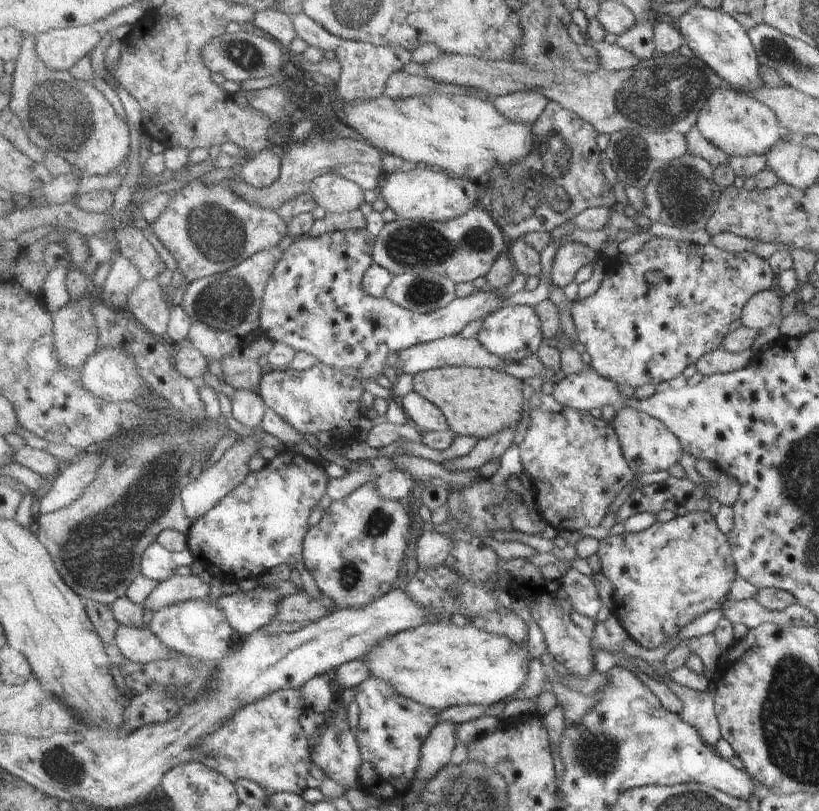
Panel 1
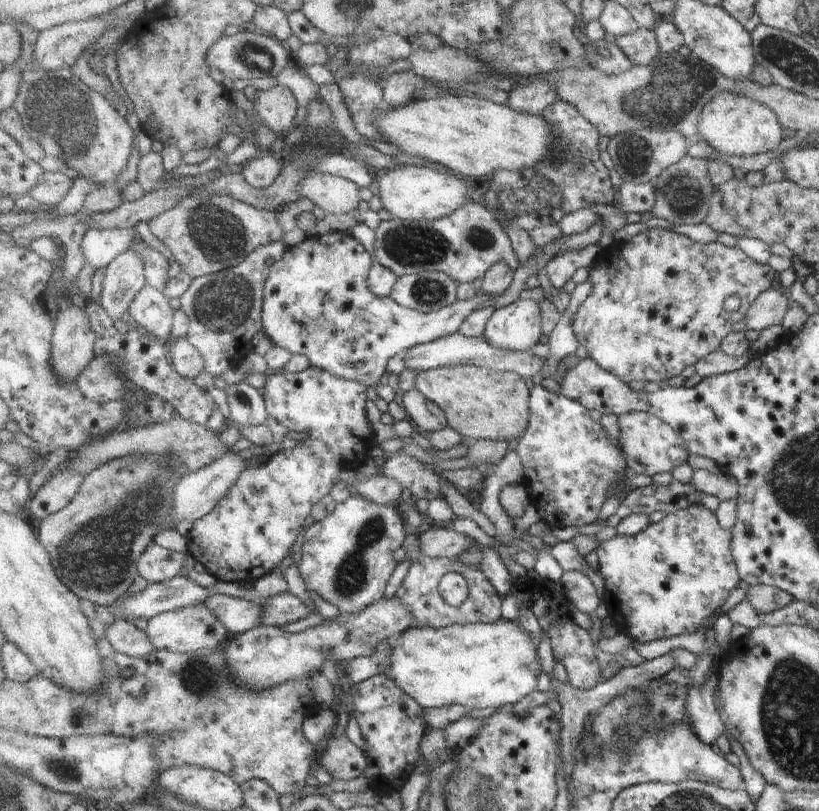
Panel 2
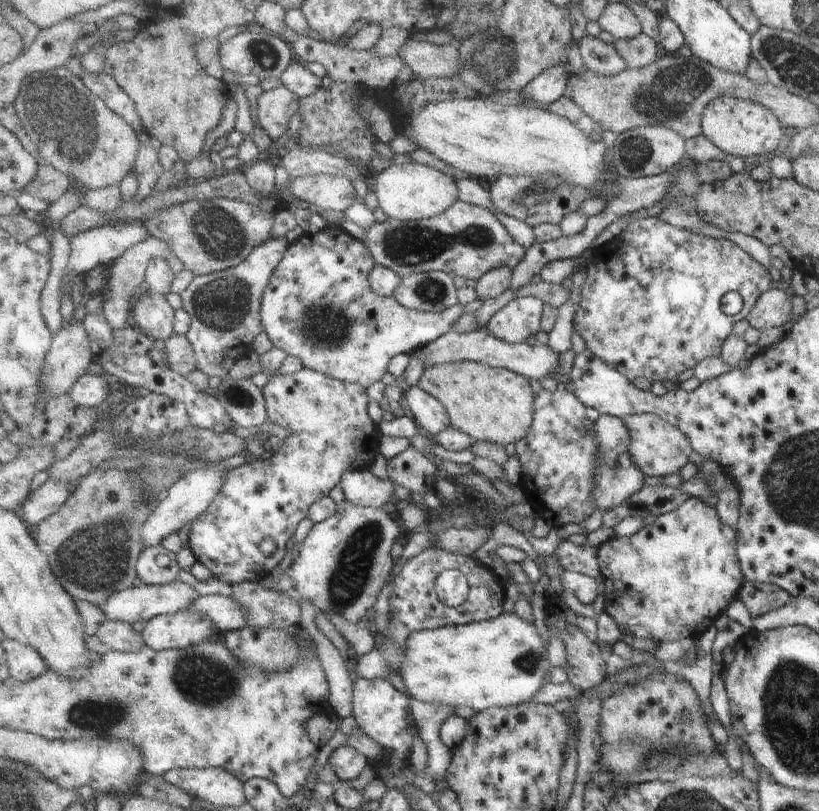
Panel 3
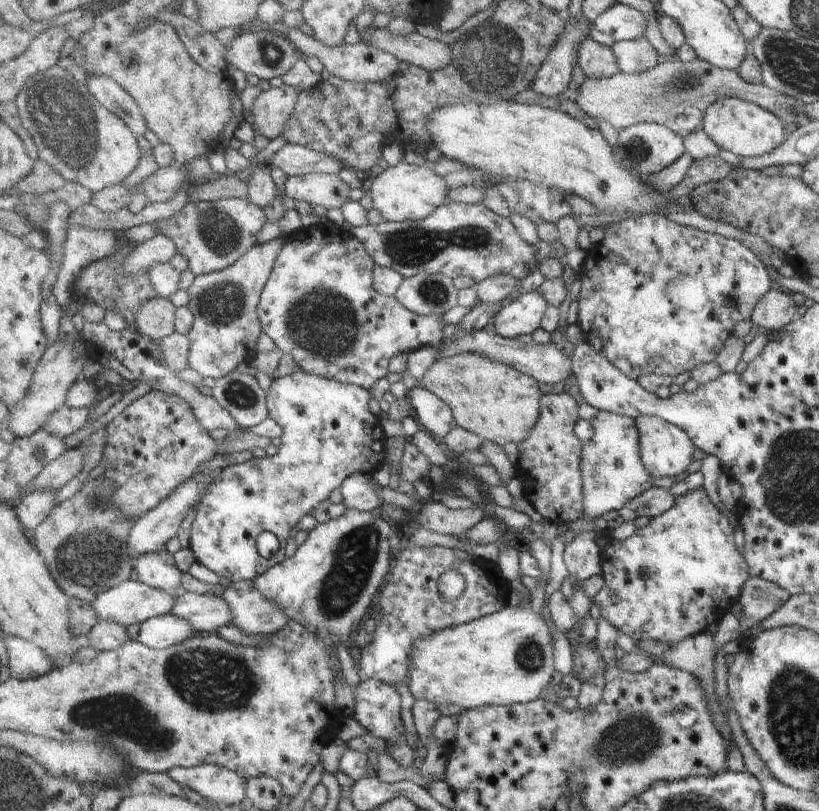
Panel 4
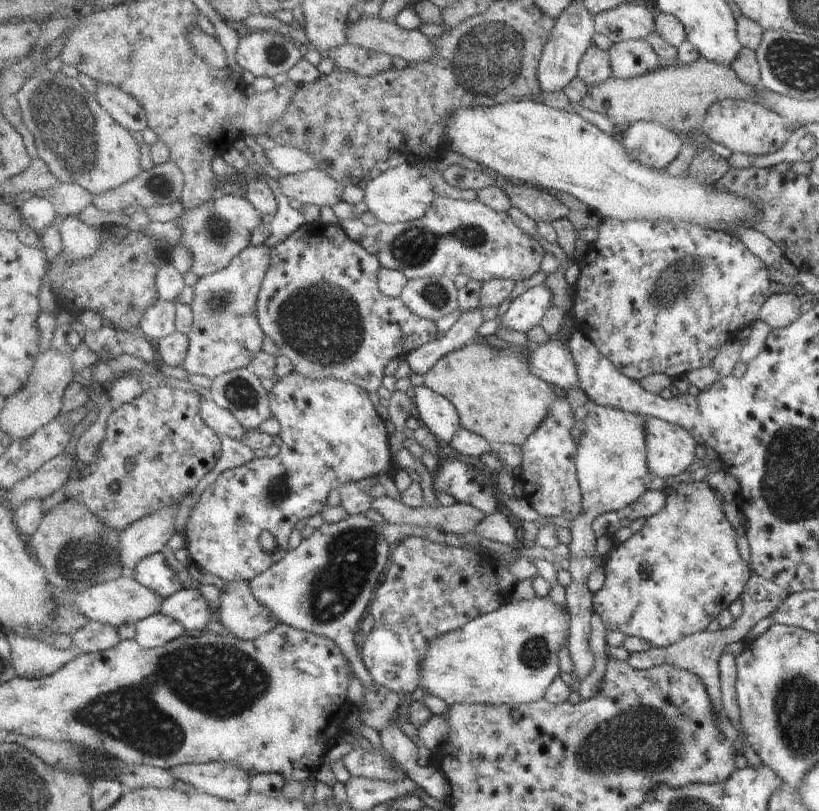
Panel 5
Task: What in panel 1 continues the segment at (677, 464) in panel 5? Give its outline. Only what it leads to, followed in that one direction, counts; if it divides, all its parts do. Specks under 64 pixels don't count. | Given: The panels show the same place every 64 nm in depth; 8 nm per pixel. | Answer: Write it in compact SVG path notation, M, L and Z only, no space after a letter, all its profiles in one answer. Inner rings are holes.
M634 408L617 409L612 425L615 427L622 446L623 454L629 466L640 472L659 472L667 470L679 462L684 448L680 438L661 420Z

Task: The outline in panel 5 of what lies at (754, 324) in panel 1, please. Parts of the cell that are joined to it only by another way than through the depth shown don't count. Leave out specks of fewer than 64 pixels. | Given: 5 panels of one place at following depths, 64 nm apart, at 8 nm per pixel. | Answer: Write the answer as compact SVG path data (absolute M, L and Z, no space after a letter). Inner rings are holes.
M771 293L759 307L757 318L770 329L787 326L797 320L803 300L792 293Z

